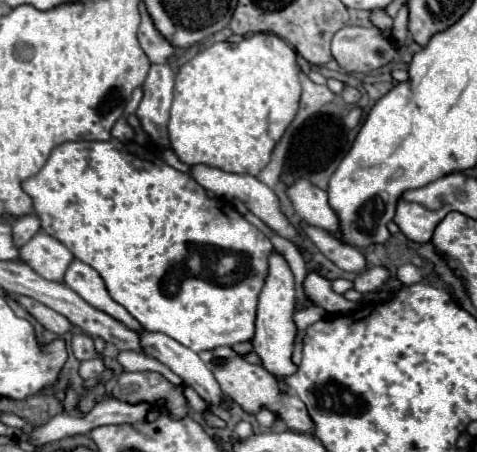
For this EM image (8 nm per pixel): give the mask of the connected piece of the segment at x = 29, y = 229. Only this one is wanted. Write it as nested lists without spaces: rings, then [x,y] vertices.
[[[35,215],[19,217],[11,221],[11,229],[13,229],[13,245],[23,247],[41,229],[41,221]]]

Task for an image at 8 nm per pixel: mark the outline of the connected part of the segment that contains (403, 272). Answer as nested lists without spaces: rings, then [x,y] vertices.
[[[401,265],[399,269],[397,269],[397,279],[401,281],[401,285],[413,285],[413,283],[417,283],[421,277],[423,277],[425,273],[423,271],[417,271],[417,267],[415,265]]]

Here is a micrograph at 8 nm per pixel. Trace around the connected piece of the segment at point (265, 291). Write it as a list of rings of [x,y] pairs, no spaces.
[[[277,251],[269,253],[269,273],[265,279],[265,285],[259,293],[259,307],[257,307],[257,319],[255,319],[255,335],[251,339],[253,349],[263,361],[263,367],[275,375],[275,379],[283,379],[287,375],[293,375],[297,367],[291,361],[293,353],[293,339],[297,335],[297,327],[293,323],[293,309],[295,309],[295,279],[289,269],[289,263],[285,257]]]

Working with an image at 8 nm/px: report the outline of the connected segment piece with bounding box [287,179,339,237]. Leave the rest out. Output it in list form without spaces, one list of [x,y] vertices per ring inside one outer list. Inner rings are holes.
[[[295,179],[295,183],[287,187],[287,197],[303,221],[339,237],[339,219],[329,207],[323,189],[315,187],[309,179]]]

